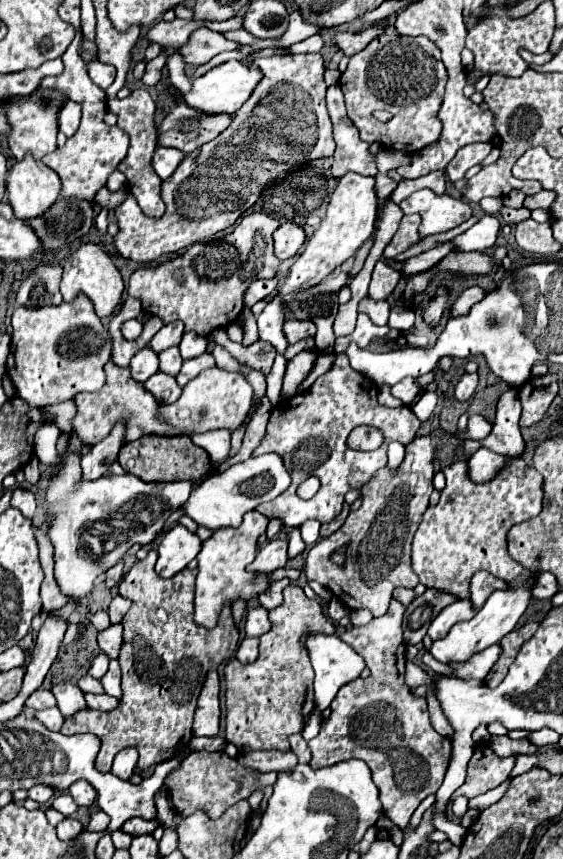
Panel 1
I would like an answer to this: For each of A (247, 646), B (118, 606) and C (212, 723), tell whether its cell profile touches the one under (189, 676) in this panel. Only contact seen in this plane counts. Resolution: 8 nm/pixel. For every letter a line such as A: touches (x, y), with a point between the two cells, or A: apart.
A: touches (236, 648)
B: touches (128, 608)
C: touches (200, 692)

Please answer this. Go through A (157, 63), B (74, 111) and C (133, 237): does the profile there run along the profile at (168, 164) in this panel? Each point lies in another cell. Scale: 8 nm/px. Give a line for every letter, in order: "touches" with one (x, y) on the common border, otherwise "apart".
A: apart
B: apart
C: touches (176, 168)

